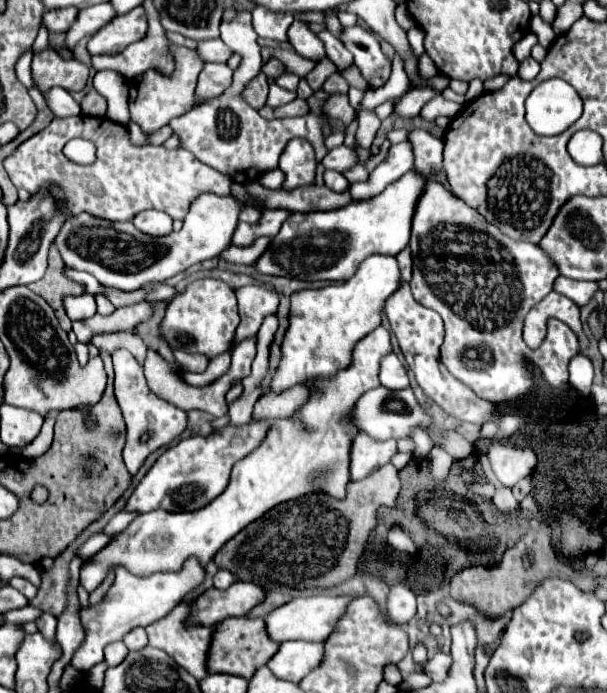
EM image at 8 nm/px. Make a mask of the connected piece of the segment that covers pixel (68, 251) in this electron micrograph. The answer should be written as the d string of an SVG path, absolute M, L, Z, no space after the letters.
M206 194L194 202L188 216L184 218L182 230L162 238L138 232L132 222L106 222L82 214L62 224L62 230L56 236L56 246L66 266L90 272L104 286L122 292L134 292L144 288L146 284L164 282L184 272L192 264L222 254L222 250L226 250L232 240L240 210L242 204L236 202L232 196L220 198Z

